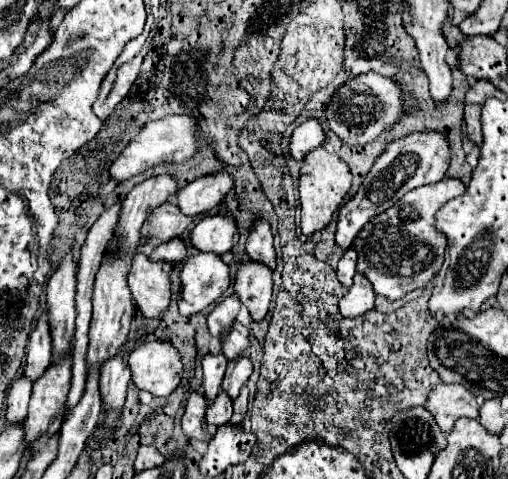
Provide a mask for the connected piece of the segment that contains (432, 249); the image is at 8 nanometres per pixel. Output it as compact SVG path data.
M455 178L441 180L431 186L421 186L407 192L407 196L403 196L391 210L385 210L383 214L367 222L367 226L353 240L353 248L359 256L359 274L355 274L353 286L339 302L339 310L345 318L357 318L373 310L375 294L385 296L389 300L399 300L417 288L425 288L433 280L435 272L439 272L445 260L447 246L447 240L443 240L439 232L435 232L435 212L445 202L461 196L463 192L465 184Z

